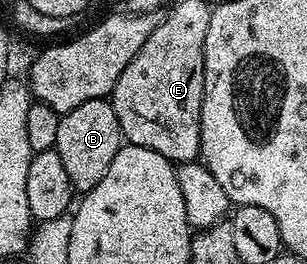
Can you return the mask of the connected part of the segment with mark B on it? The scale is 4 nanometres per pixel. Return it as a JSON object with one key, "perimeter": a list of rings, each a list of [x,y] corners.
{"perimeter":[[[94,98],[85,100],[85,104],[77,104],[77,108],[62,115],[57,124],[54,149],[57,156],[61,156],[61,168],[68,174],[71,189],[75,192],[86,192],[97,188],[97,184],[101,184],[101,176],[109,172],[113,156],[117,156],[123,145],[125,139],[117,124],[117,112],[113,112],[107,98]]]}

